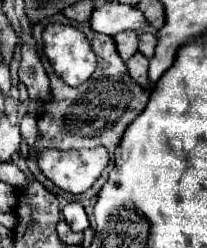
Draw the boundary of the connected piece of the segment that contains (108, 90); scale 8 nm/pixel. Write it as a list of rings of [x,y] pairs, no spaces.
[[[72,22],[72,26],[76,26],[78,30],[82,30],[86,34],[86,38],[90,40],[92,44],[92,50],[98,58],[98,66],[94,70],[94,74],[88,78],[88,82],[72,88],[72,86],[66,86],[64,82],[60,82],[60,78],[48,74],[50,78],[50,90],[52,90],[52,100],[50,102],[44,102],[42,110],[38,112],[38,142],[44,142],[44,128],[54,128],[52,124],[62,124],[62,128],[66,128],[66,132],[70,132],[70,136],[80,136],[80,138],[94,138],[94,144],[96,146],[104,146],[110,154],[110,162],[108,162],[108,168],[102,172],[102,176],[94,182],[94,186],[90,190],[82,194],[68,194],[68,192],[56,192],[56,190],[50,190],[58,196],[64,196],[68,202],[82,202],[82,200],[88,200],[92,196],[96,196],[102,188],[102,184],[106,182],[110,170],[114,168],[114,150],[118,146],[118,142],[122,140],[122,134],[126,130],[126,126],[142,114],[146,102],[148,102],[148,92],[144,92],[130,76],[128,76],[128,70],[126,70],[126,64],[122,62],[122,58],[118,56],[116,52],[116,44],[110,36],[106,34],[96,34],[96,32],[90,32],[90,26],[88,24],[78,24],[78,22]]]

